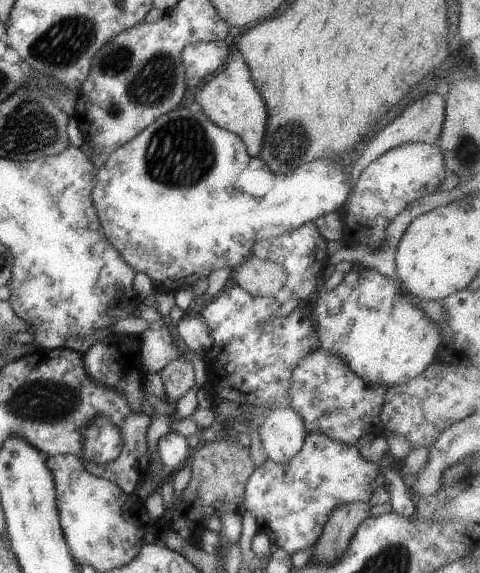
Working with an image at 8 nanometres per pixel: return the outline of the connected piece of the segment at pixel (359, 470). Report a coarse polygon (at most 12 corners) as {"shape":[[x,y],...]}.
{"shape":[[308,433],[289,463],[266,460],[241,512],[293,556],[333,509],[372,503],[383,465]]}

